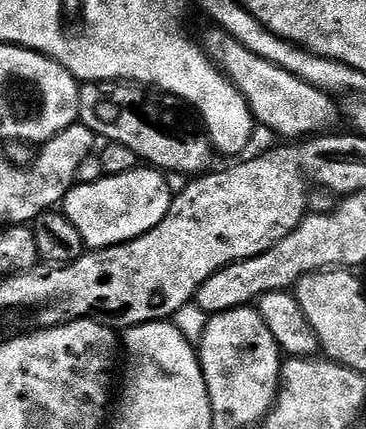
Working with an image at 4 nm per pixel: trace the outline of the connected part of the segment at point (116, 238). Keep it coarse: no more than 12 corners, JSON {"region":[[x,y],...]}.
{"region":[[140,168],[76,184],[61,213],[88,251],[161,224],[173,189]]}

